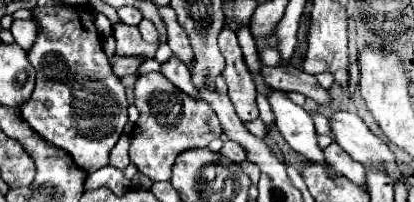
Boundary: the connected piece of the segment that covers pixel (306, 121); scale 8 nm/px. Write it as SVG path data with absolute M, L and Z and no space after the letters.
M271 91L267 99L275 113L275 125L279 127L285 141L305 159L325 163L323 151L315 139L315 127L311 115L303 107L297 107L285 91Z

